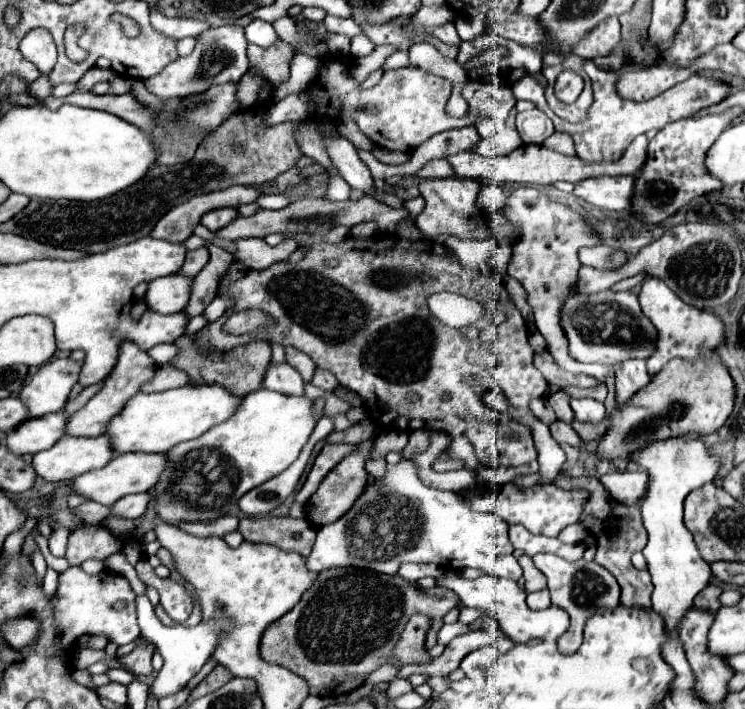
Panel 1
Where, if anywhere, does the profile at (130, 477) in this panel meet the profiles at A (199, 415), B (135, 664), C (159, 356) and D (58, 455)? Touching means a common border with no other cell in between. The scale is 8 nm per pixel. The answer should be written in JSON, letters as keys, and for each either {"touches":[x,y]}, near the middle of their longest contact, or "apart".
{"A":{"touches":[141,451]},"B":"apart","C":"apart","D":{"touches":[92,469]}}

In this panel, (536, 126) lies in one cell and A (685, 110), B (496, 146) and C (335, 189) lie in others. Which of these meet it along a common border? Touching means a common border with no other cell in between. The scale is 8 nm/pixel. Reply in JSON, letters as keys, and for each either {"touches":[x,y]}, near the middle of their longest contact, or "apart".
{"A":{"touches":[547,116]},"B":{"touches":[519,134]},"C":"apart"}

